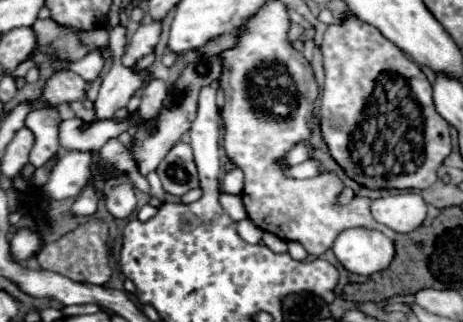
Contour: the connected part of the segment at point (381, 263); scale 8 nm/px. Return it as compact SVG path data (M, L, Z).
M360 227L342 231L332 251L346 271L366 277L384 271L394 259L394 243L386 235Z

